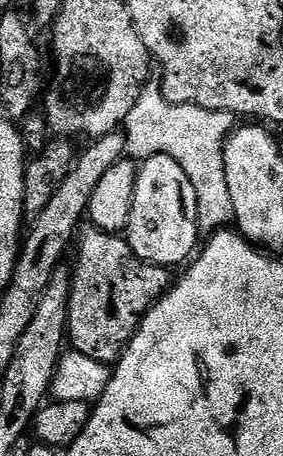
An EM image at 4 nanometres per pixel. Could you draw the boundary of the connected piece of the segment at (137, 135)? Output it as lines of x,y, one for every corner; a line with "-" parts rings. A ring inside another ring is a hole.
153,81
146,86
135,109
125,118
126,150
137,161
153,155
166,155
179,161
187,177
191,177
191,185
195,185
198,228
208,233
228,228
234,222
235,205
225,168
225,149
235,130
235,116
230,111
212,111
194,103
176,102
158,83

